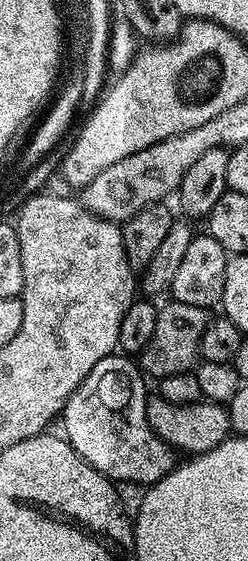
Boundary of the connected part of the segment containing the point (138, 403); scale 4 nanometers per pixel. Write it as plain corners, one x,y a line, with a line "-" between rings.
127,354
107,355
78,385
62,412
63,434
68,444
91,467
113,481
151,485
178,466
178,455
150,429
146,417
149,396
144,395
145,376

